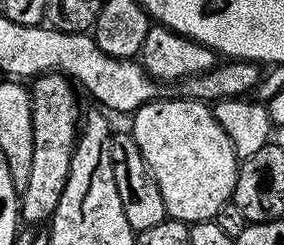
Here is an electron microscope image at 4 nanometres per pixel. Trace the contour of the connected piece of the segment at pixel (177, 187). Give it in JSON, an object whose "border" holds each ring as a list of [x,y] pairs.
{"border":[[[160,97],[152,103],[139,107],[130,116],[129,134],[135,138],[141,157],[151,170],[151,175],[157,181],[157,189],[161,189],[161,197],[165,201],[165,209],[172,219],[180,219],[188,225],[214,220],[217,209],[225,205],[235,190],[235,172],[237,156],[229,137],[221,125],[217,125],[215,112],[208,104],[174,97]]]}

